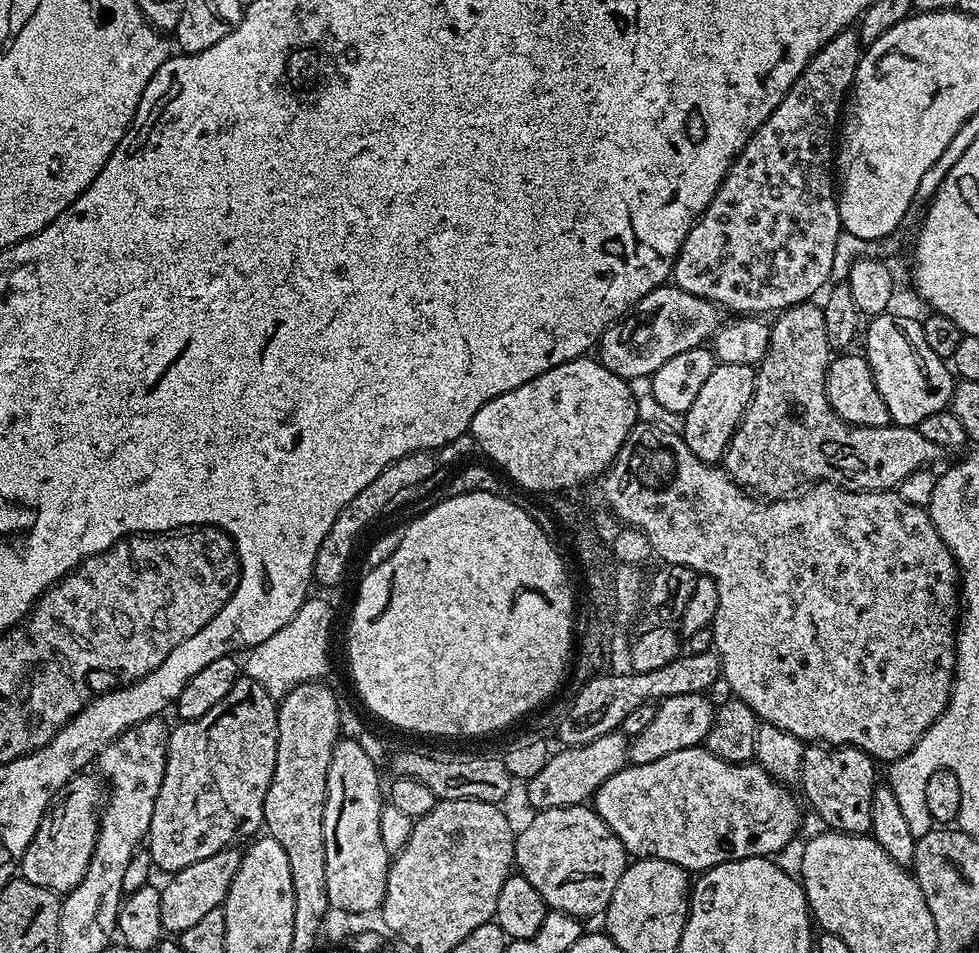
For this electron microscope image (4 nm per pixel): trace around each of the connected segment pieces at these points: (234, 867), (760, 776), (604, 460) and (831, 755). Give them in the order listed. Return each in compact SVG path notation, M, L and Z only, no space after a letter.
M239 847L223 848L218 850L218 854L210 854L210 858L202 858L202 862L194 862L194 866L186 866L182 871L171 873L167 877L168 885L160 888L165 933L179 934L182 930L195 926L202 917L210 914L210 910L223 905L230 890L230 882L234 882L234 874L238 874L241 855Z
M697 746L674 750L674 754L666 754L666 758L658 758L654 762L646 762L645 764L629 763L622 770L618 770L618 774L610 774L610 778L606 778L606 782L602 782L602 786L595 794L594 807L596 813L602 818L602 822L606 822L606 826L610 826L610 830L614 830L614 834L618 834L618 838L622 842L624 849L627 850L629 857L674 862L678 866L682 866L689 873L699 874L707 872L709 868L725 864L731 860L754 858L755 856L772 858L777 855L775 852L782 851L795 838L796 831L800 828L801 801L798 799L798 796L798 801L796 801L795 794L788 788L791 787L787 783L773 780L772 775L758 763L731 764L714 754L710 754L707 747Z
M599 359L568 360L506 394L487 400L474 414L470 435L475 447L481 448L509 481L512 479L532 492L560 492L587 480L595 481L616 460L618 450L622 450L626 438L638 423L637 397L632 394L632 388L629 381L606 370Z
M821 744L805 747L798 784L804 787L803 799L812 803L825 829L855 836L871 833L870 806L878 783L874 767L874 759L857 748Z

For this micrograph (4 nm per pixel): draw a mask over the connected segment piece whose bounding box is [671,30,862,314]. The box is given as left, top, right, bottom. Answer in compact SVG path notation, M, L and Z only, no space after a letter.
M849 30L839 32L834 38L830 38L830 42L826 42L826 46L822 46L822 50L818 50L818 54L814 54L814 58L810 58L810 62L802 70L802 74L798 74L794 86L790 86L786 98L782 98L782 102L778 102L778 106L772 111L770 118L766 118L766 122L762 122L762 126L758 126L758 130L749 138L746 146L732 161L730 170L726 174L726 178L720 183L720 189L714 194L710 206L706 206L706 210L698 217L696 224L690 230L690 234L686 234L686 238L682 242L682 250L676 256L676 261L672 267L671 279L674 281L675 287L686 290L690 294L698 294L698 298L706 298L710 303L719 306L721 309L729 308L732 314L764 314L760 312L776 314L783 309L793 308L795 304L811 301L815 297L812 296L815 292L821 291L823 293L825 291L826 285L824 286L824 283L833 279L834 250L838 246L838 238L842 231L840 206L837 193L834 191L833 141L838 136L842 109L845 107L846 97L852 87L852 79L861 55L862 45L859 35L855 31Z

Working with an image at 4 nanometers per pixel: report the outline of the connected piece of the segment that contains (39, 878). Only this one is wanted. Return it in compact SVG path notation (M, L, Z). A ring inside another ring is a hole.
M88 775L75 776L54 794L38 830L34 830L34 838L30 838L30 846L26 846L26 854L22 854L19 875L34 882L34 886L67 894L82 882L86 866L90 866L100 829L98 817L102 811L102 784L95 775Z

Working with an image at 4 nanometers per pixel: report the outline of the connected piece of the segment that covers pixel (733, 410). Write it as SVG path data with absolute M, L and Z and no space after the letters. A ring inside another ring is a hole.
M717 363L714 374L710 374L710 379L703 384L698 398L694 398L694 406L690 406L690 410L683 413L684 441L703 464L716 466L723 461L730 438L748 409L755 385L756 368L753 365L730 366Z

